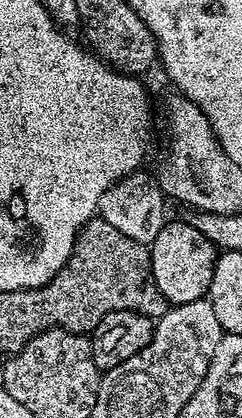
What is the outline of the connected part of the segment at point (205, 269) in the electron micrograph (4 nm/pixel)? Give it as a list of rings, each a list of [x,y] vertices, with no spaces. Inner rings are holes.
[[[169,220],[153,239],[150,252],[154,283],[158,291],[162,291],[169,306],[185,305],[207,298],[218,249],[212,244],[212,240],[202,235],[202,231],[198,231],[187,220]]]

